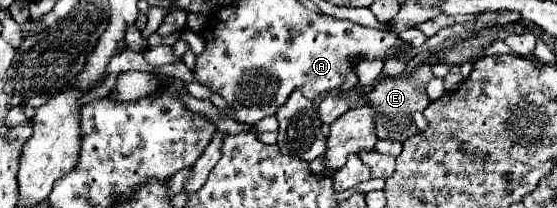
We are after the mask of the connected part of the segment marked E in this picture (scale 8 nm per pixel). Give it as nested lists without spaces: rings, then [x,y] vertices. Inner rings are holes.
[[[422,64],[410,74],[402,76],[384,76],[380,78],[368,92],[368,102],[374,108],[374,126],[376,126],[376,136],[380,140],[398,140],[404,142],[410,136],[418,132],[412,114],[416,110],[424,110],[430,100],[426,96],[426,84],[432,80],[432,70],[430,64]]]

